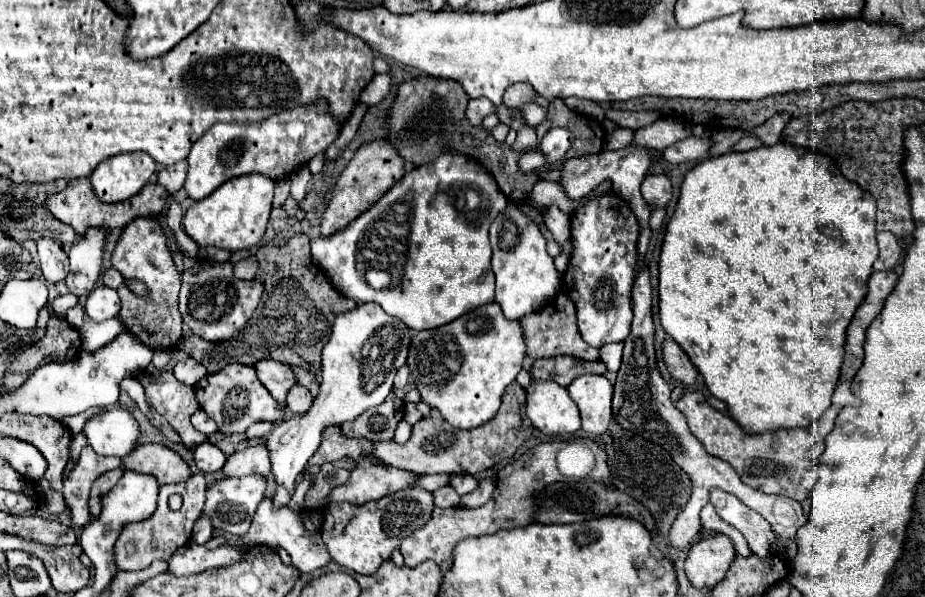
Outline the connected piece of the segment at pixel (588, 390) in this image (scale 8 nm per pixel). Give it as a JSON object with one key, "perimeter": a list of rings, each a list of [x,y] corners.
{"perimeter":[[[584,374],[568,386],[570,398],[576,402],[582,416],[582,430],[590,436],[600,436],[612,420],[612,384],[606,376]]]}

